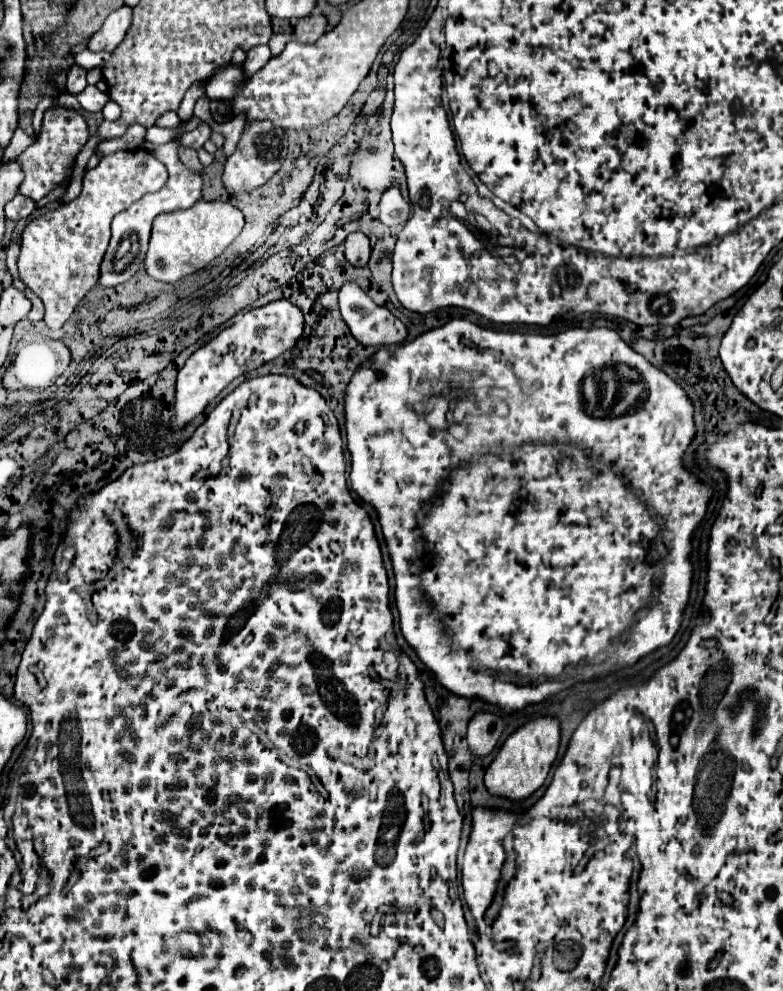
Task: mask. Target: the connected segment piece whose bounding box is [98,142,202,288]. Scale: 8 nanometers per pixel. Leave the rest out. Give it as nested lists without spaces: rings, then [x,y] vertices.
[[[144,142],[142,148],[150,150],[168,168],[170,178],[168,178],[168,182],[162,190],[158,190],[154,194],[146,194],[144,198],[134,202],[128,210],[114,216],[114,220],[112,220],[112,240],[110,240],[108,252],[106,252],[104,262],[102,262],[102,276],[100,276],[100,282],[98,282],[98,286],[102,286],[102,288],[118,286],[118,284],[130,280],[138,272],[140,264],[144,262],[146,250],[148,250],[152,222],[158,214],[180,210],[180,208],[190,208],[194,202],[200,200],[200,194],[202,194],[202,174],[186,168],[178,160],[178,152],[176,152],[174,142],[168,142],[168,144],[148,144],[148,142]]]

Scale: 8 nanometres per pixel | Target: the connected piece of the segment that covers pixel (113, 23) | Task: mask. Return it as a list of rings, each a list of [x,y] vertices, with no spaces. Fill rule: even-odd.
[[[122,6],[120,10],[112,12],[106,18],[106,22],[102,24],[102,28],[90,38],[88,48],[92,52],[102,52],[102,50],[112,52],[124,40],[130,24],[132,24],[132,8]]]

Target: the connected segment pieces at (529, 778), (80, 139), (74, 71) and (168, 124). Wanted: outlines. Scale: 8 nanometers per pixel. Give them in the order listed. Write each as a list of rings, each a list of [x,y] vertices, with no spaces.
[[[538,718],[534,722],[528,722],[504,742],[498,756],[488,766],[484,776],[486,790],[498,798],[508,798],[514,802],[526,800],[546,782],[550,766],[556,760],[558,744],[560,744],[560,724],[556,718]]]
[[[54,102],[44,112],[44,120],[42,120],[38,138],[18,158],[22,172],[24,172],[24,182],[20,184],[20,194],[38,202],[52,188],[56,188],[60,184],[68,184],[72,178],[72,168],[76,162],[76,156],[82,150],[82,146],[88,142],[88,138],[90,138],[90,132],[88,132],[88,124],[86,124],[84,116],[72,108],[66,108],[66,106],[60,106],[58,102]]]
[[[76,62],[70,66],[70,70],[68,70],[68,76],[66,76],[66,90],[70,92],[70,94],[80,94],[84,88],[86,88],[86,68],[82,68],[82,66],[78,66]]]
[[[164,112],[158,120],[156,120],[156,126],[160,128],[176,128],[180,124],[180,118],[176,112]]]

